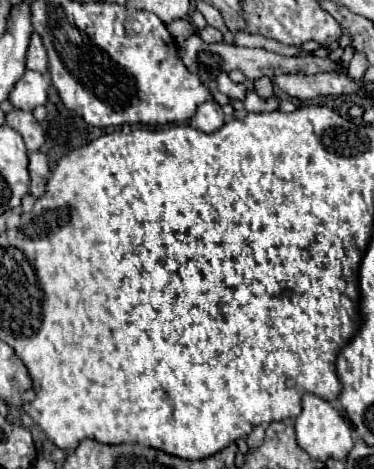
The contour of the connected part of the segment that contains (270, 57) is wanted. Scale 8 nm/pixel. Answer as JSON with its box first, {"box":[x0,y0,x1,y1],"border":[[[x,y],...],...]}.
{"box":[179,34,341,84],"border":[[[197,34],[189,36],[185,44],[179,48],[179,56],[185,62],[185,66],[199,74],[199,78],[209,84],[211,80],[217,78],[219,72],[231,72],[231,70],[241,70],[249,80],[257,80],[261,76],[275,78],[277,74],[319,74],[319,72],[339,72],[341,66],[337,60],[331,58],[315,58],[315,56],[299,56],[299,58],[287,58],[279,56],[261,48],[239,48],[239,46],[229,46],[229,44],[207,44],[203,42]]]}

